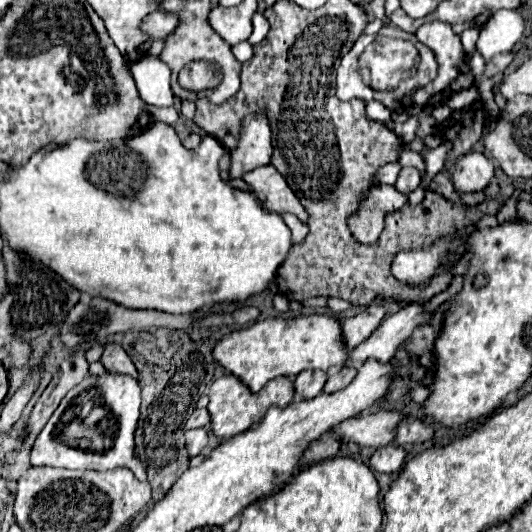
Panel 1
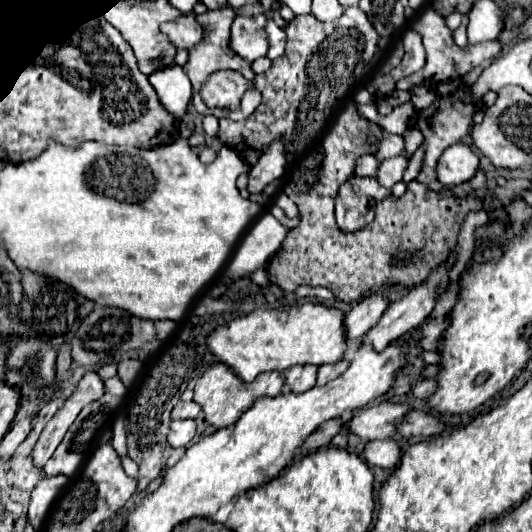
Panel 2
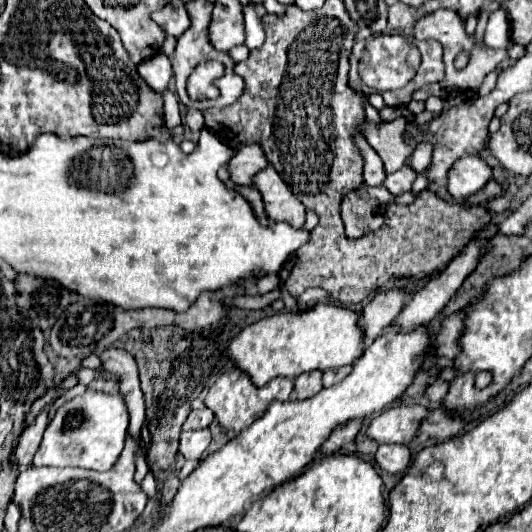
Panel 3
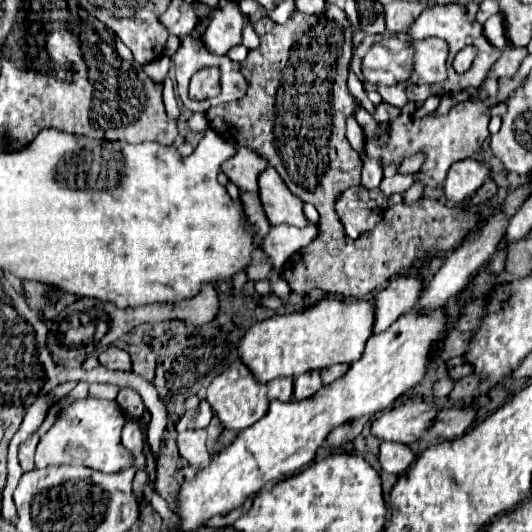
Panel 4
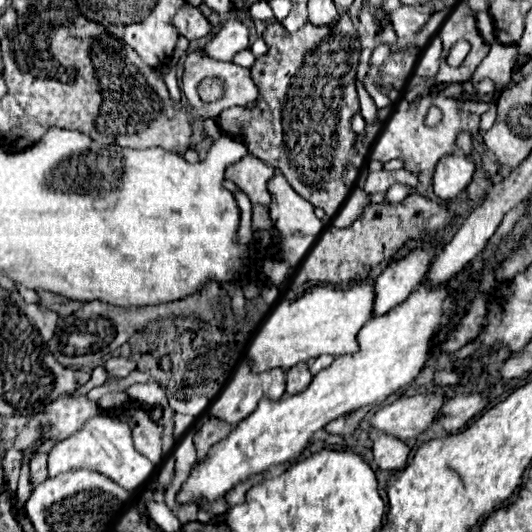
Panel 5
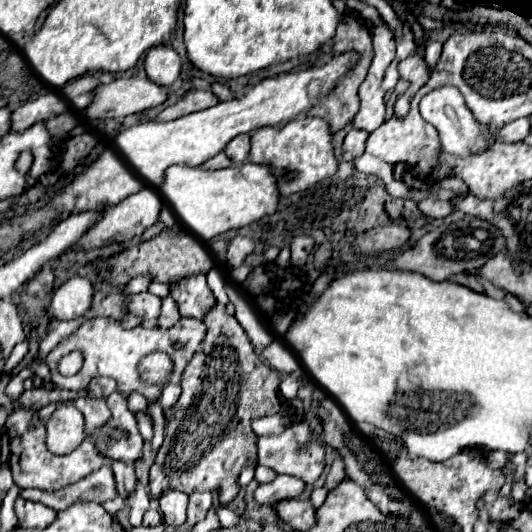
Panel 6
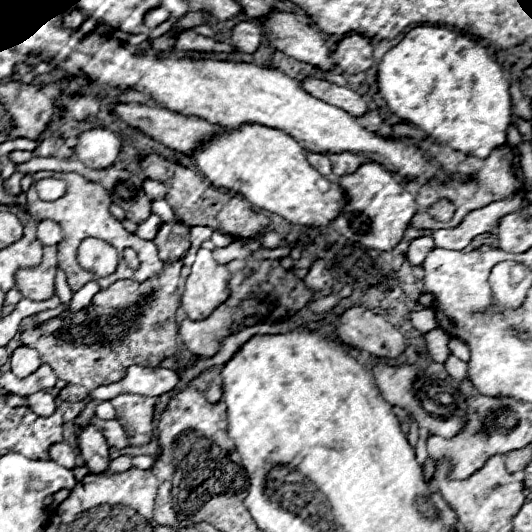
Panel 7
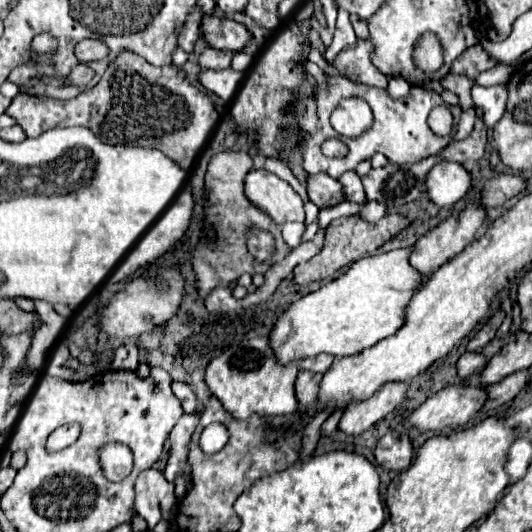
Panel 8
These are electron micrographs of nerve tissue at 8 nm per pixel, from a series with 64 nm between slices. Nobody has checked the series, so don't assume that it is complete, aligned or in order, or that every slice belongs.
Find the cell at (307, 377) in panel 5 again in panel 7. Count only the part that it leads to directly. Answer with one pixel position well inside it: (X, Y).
(344, 162)

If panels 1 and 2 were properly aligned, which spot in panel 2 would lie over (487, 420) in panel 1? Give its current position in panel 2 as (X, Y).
(482, 416)

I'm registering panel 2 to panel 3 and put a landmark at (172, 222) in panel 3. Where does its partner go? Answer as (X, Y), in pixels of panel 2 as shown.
(188, 233)

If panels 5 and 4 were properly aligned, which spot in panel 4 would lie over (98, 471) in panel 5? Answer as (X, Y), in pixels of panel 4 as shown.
(84, 462)

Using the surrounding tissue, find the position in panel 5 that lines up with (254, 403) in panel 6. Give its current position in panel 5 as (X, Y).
(268, 124)

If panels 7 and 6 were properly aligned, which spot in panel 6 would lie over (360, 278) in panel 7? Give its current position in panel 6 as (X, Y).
(331, 214)

